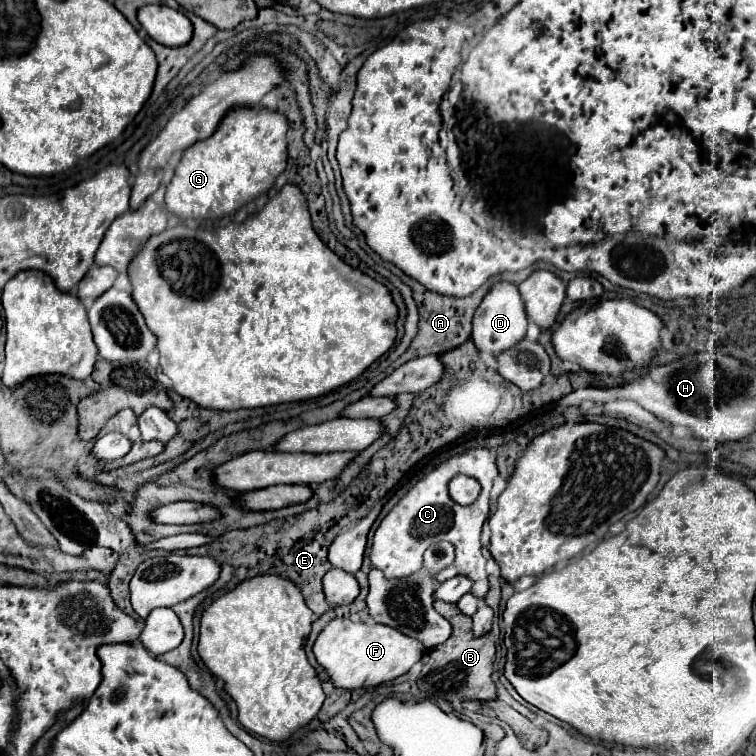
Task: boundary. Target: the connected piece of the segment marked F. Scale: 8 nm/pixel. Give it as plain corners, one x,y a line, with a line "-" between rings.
332,619
320,631
312,651
316,655
316,661
328,671
332,683
344,689
376,687
384,681
392,681
404,675
424,655
424,647
416,639
406,637
388,625
366,625
354,623
350,619

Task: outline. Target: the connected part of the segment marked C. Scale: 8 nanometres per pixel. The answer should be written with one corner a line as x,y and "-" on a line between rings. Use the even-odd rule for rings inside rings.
474,447
474,449
466,449
466,451
446,459
444,463
434,467
430,473
426,473
392,507
392,511
380,521
380,525
374,533
374,543
372,543
372,553
370,553
372,565
376,569
382,569
386,577
408,577
420,569
422,555
428,549
428,545
438,541
438,539
444,539
456,547
456,559
450,567
440,571
436,575
436,579
442,583
442,581
448,581
456,575
468,575
474,581
472,593
480,595
480,599
484,601
484,595
488,591
488,579
486,579
486,571
484,571
486,559
482,555
480,531
482,531
482,523
490,511
488,509
488,495
492,489
492,481
498,473
494,461
496,461
496,453
492,449
-
458,473
470,475
482,485
480,497
470,507
456,505
448,495
448,481

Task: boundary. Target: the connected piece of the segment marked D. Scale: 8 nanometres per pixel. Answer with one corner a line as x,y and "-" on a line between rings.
510,281
494,283
474,313
474,331
472,331
474,343
478,345
478,349
488,349
490,355
498,355
500,351
514,347
524,335
526,335
526,311
518,287

